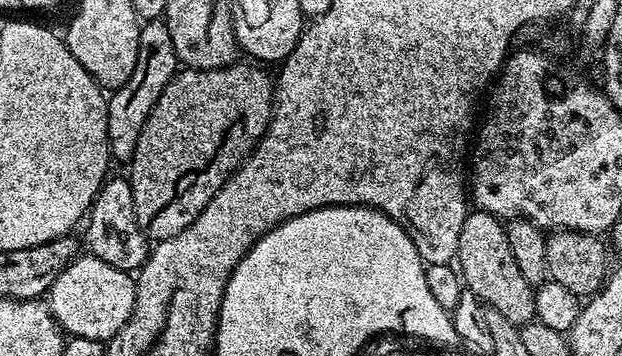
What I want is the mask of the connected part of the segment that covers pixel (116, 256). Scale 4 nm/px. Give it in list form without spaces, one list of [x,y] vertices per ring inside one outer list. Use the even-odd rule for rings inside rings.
[[[115,175],[109,176],[105,180],[104,186],[98,191],[98,195],[92,200],[92,207],[86,214],[86,226],[88,225],[88,245],[86,241],[86,249],[91,256],[102,259],[102,263],[110,263],[110,267],[115,269],[123,269],[125,271],[136,271],[139,270],[140,266],[144,264],[144,260],[147,259],[150,252],[150,242],[144,233],[138,227],[138,219],[134,215],[134,191],[132,190],[132,182],[127,176],[115,177]]]

